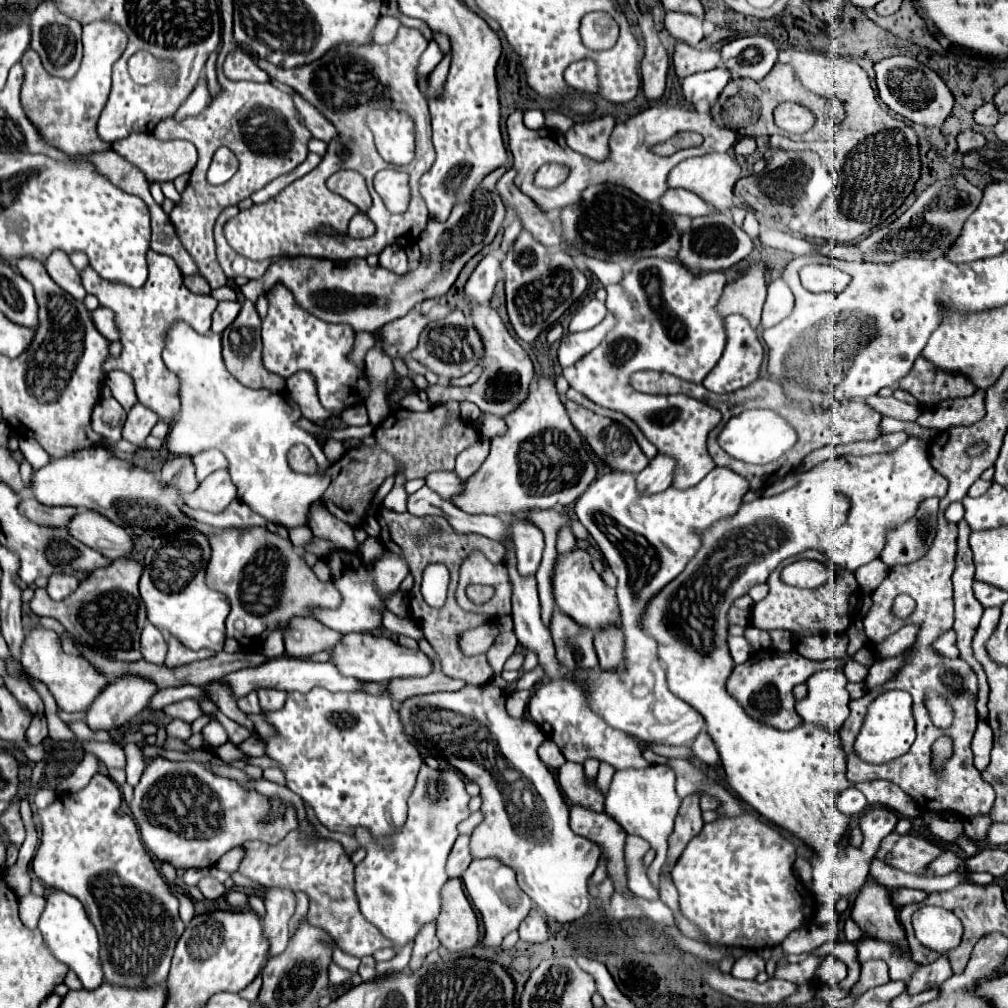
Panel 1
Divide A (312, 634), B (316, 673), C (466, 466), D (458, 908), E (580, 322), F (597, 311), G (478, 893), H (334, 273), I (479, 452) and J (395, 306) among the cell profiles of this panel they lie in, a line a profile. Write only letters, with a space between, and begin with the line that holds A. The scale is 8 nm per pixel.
A
B
C I
D
E F
G
H J

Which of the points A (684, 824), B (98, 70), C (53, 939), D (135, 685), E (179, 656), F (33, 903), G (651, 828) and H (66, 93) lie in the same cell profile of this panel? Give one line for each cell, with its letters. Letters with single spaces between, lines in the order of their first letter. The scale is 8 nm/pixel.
A
B H
C
D
E
F
G

